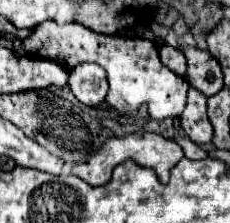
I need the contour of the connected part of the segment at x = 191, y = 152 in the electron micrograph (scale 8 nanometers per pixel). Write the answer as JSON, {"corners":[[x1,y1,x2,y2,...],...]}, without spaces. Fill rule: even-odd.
{"corners":[[179,136,179,138,175,138,175,140,181,144,181,148,183,148,183,152,185,152,185,158,189,158,189,160,203,160,203,158,209,156,201,146,193,144,193,142,187,140,185,136]]}

